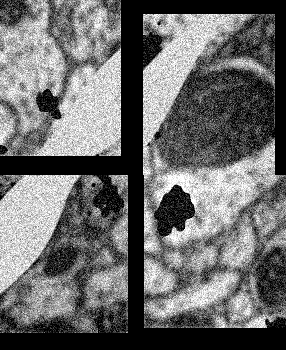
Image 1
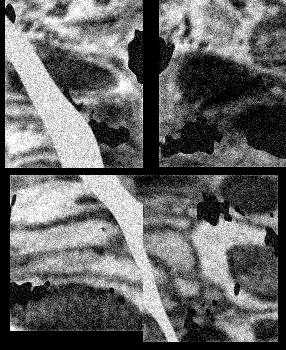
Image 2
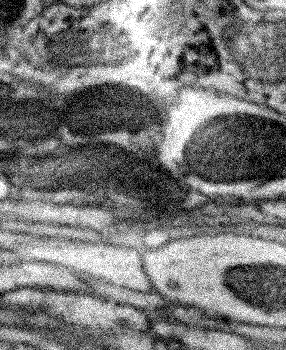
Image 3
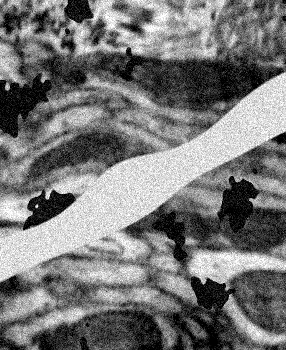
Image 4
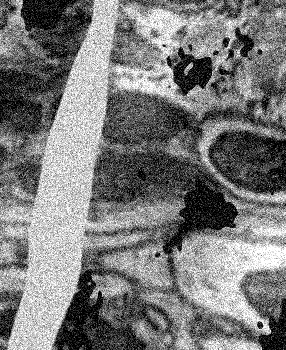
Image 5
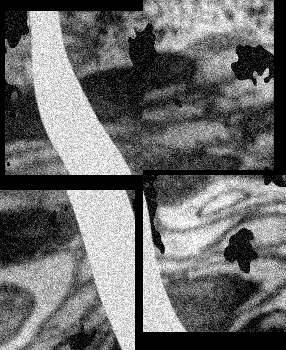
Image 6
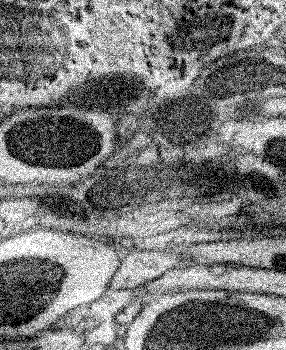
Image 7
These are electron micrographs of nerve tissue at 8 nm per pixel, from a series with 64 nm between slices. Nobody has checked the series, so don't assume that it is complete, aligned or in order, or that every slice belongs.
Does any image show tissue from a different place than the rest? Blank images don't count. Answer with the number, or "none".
1

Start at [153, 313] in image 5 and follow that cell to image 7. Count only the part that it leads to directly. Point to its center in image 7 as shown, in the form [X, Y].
[129, 315]

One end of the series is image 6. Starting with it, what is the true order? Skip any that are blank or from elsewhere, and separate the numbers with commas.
6, 4, 2, 7, 5, 3

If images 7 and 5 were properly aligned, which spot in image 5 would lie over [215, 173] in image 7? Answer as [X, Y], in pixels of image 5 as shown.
[103, 174]

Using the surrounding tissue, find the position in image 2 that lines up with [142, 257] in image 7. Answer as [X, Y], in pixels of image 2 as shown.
[152, 229]

